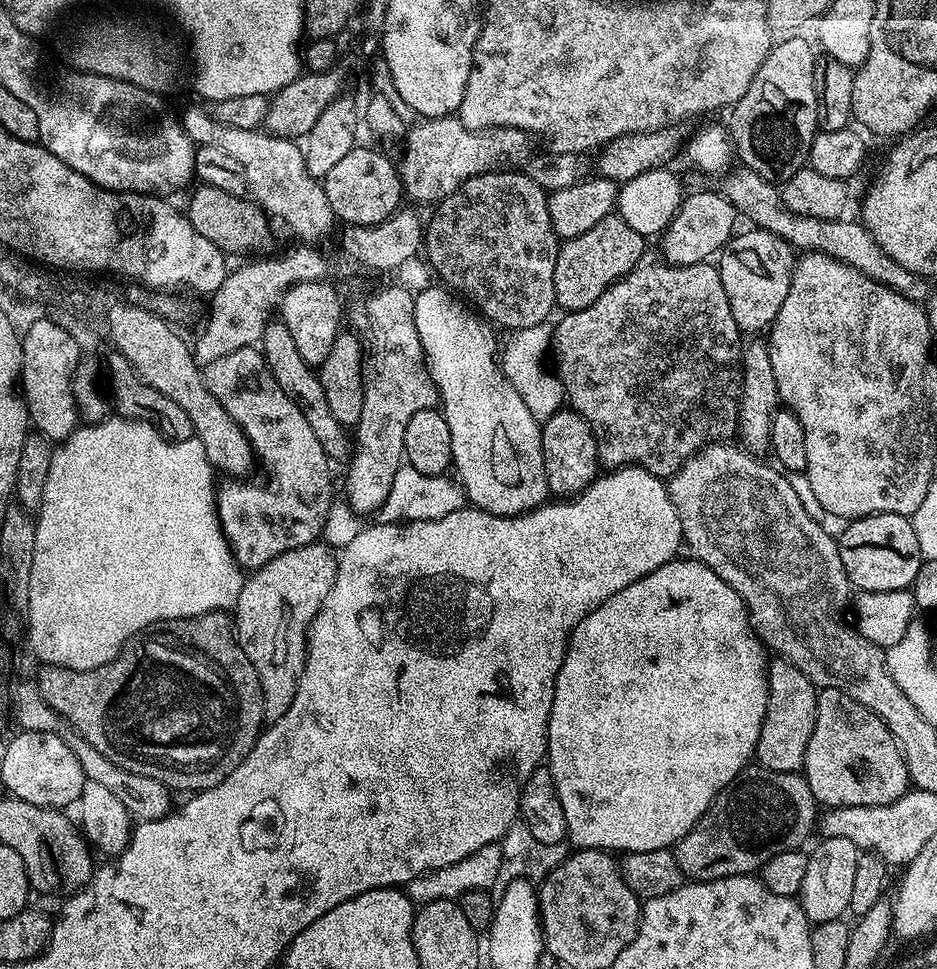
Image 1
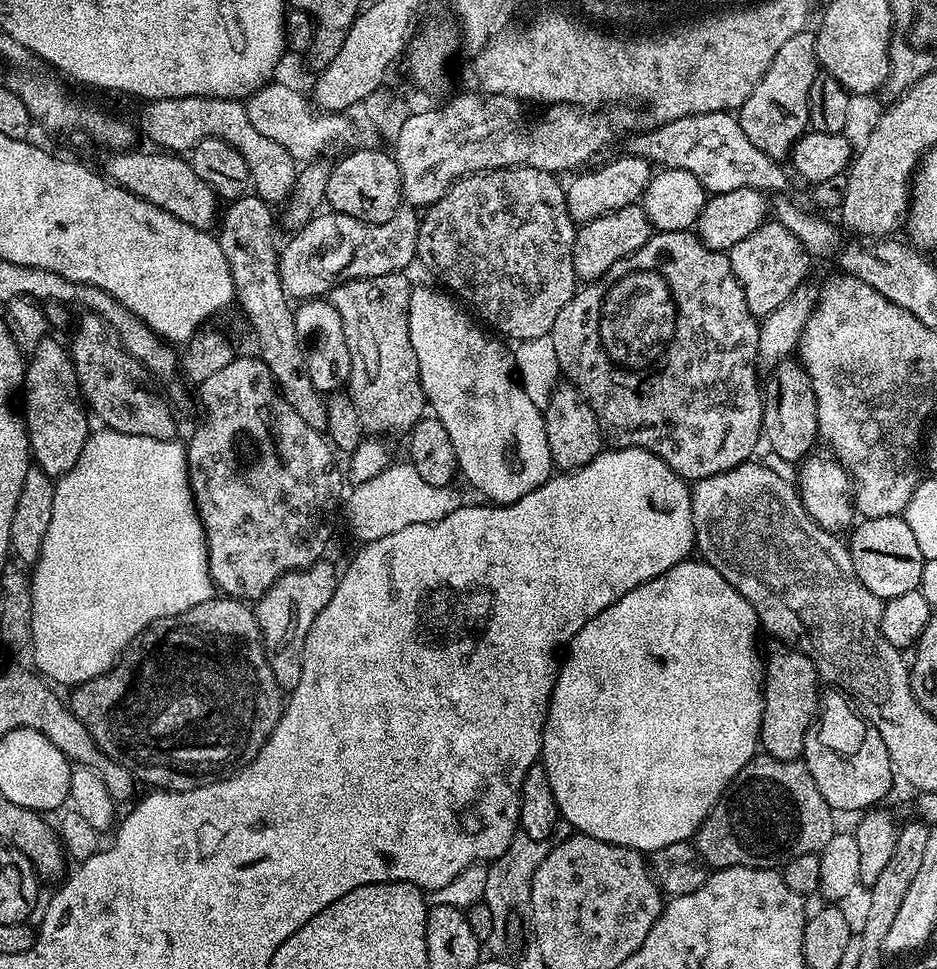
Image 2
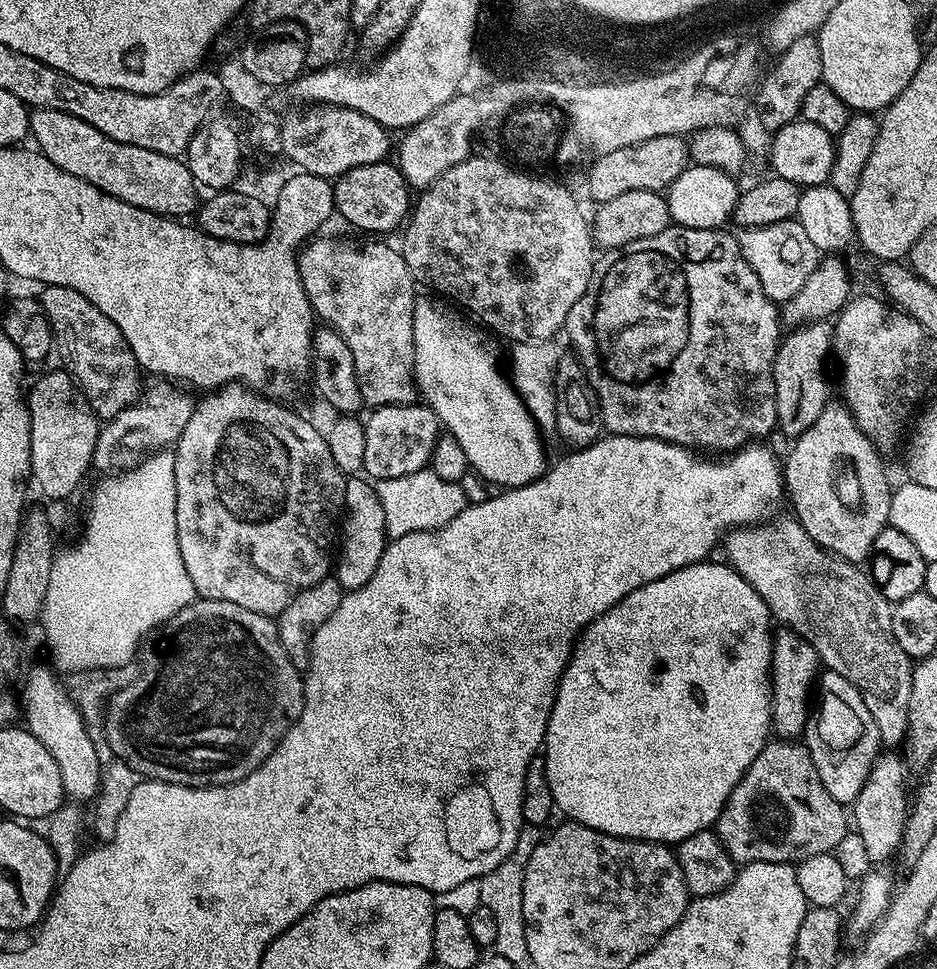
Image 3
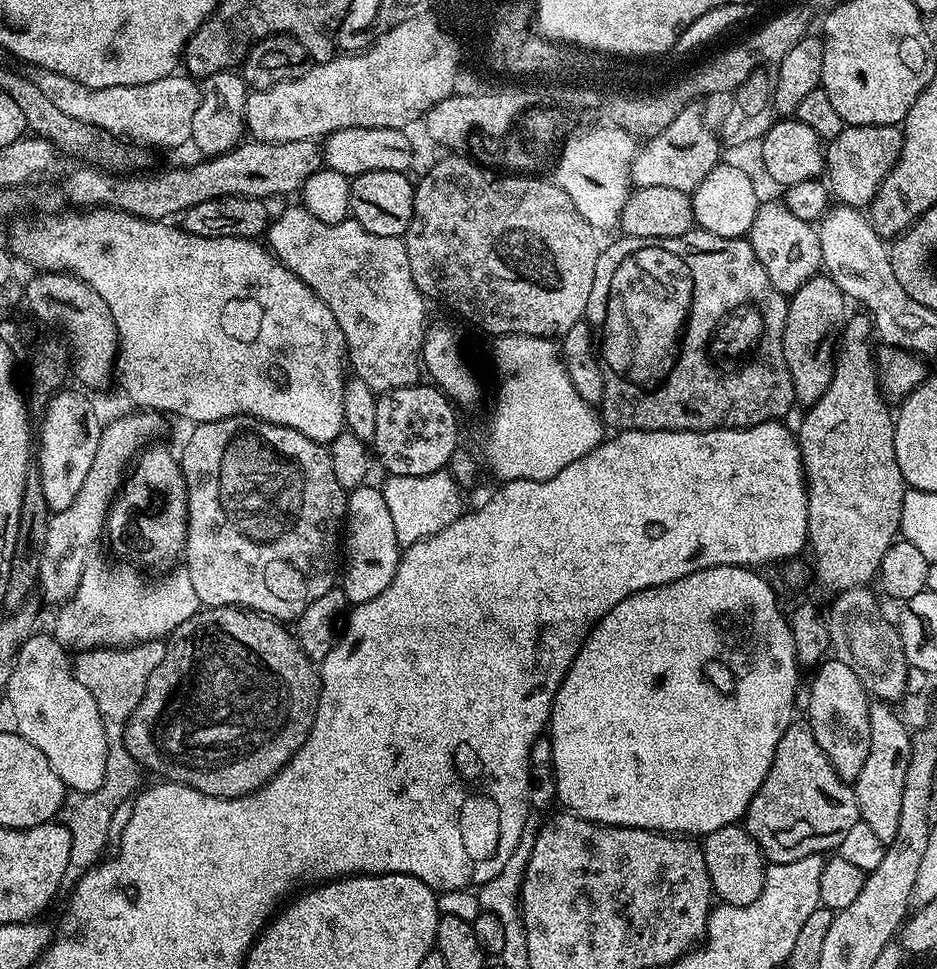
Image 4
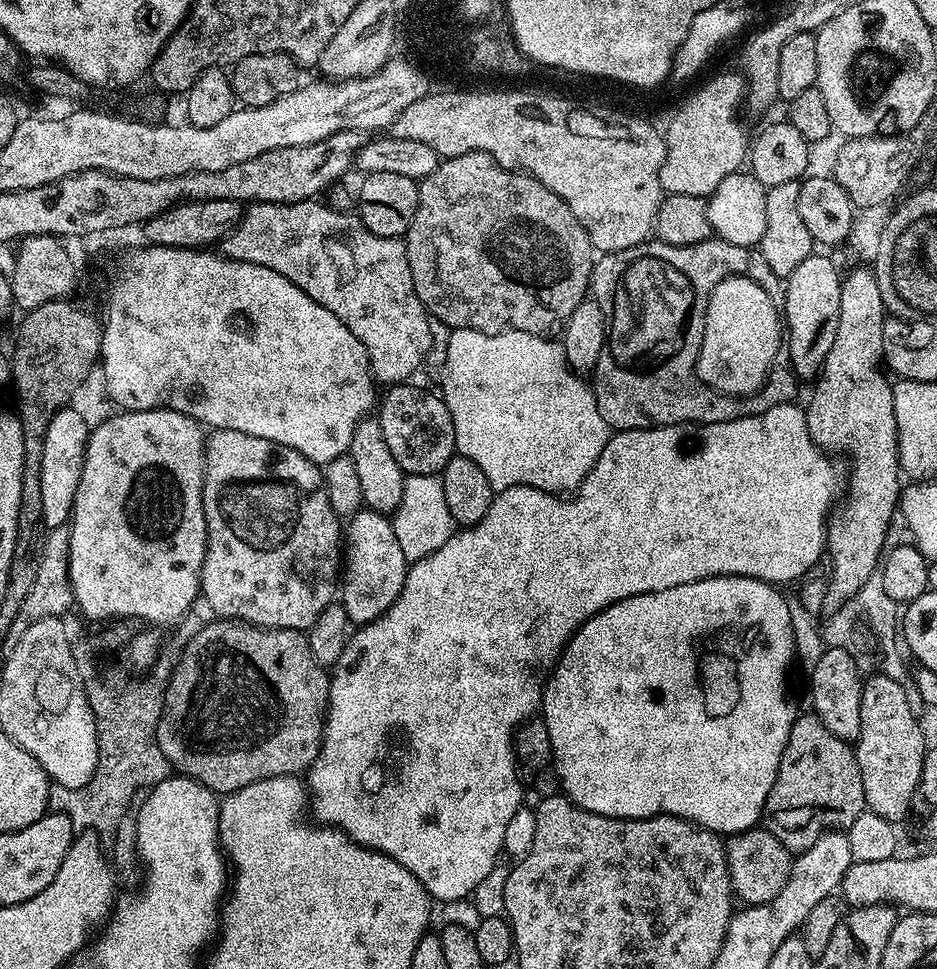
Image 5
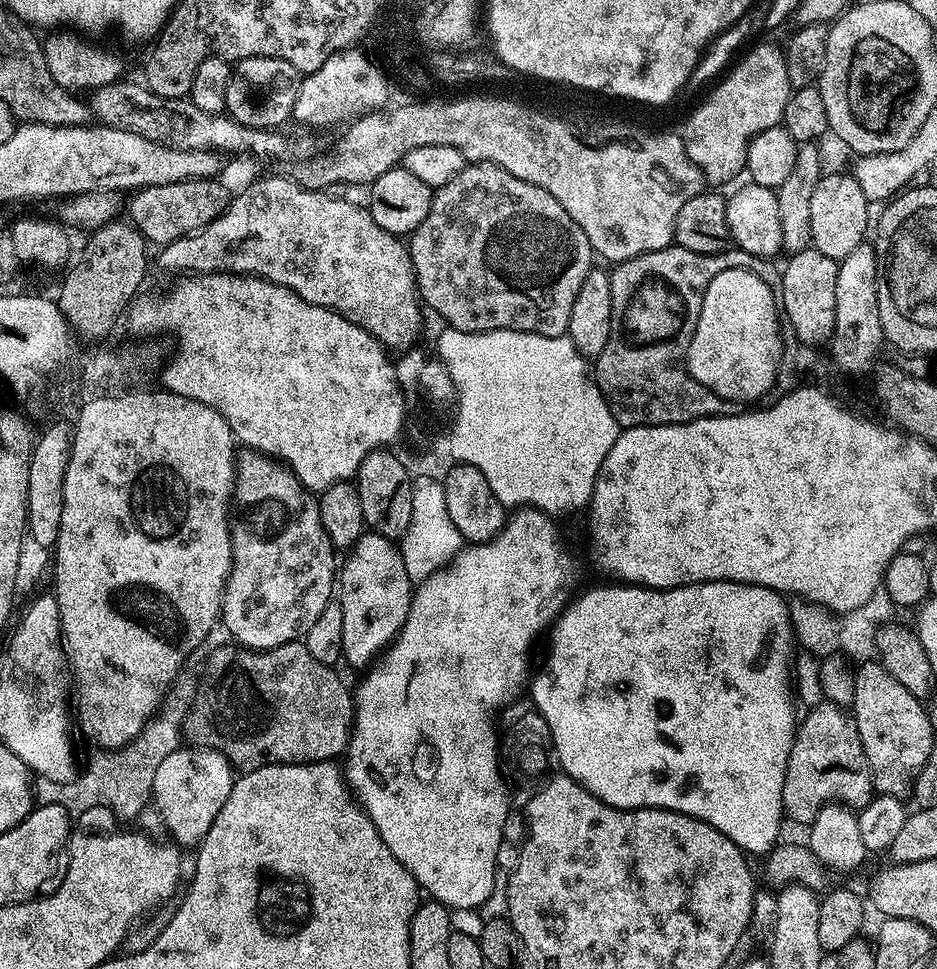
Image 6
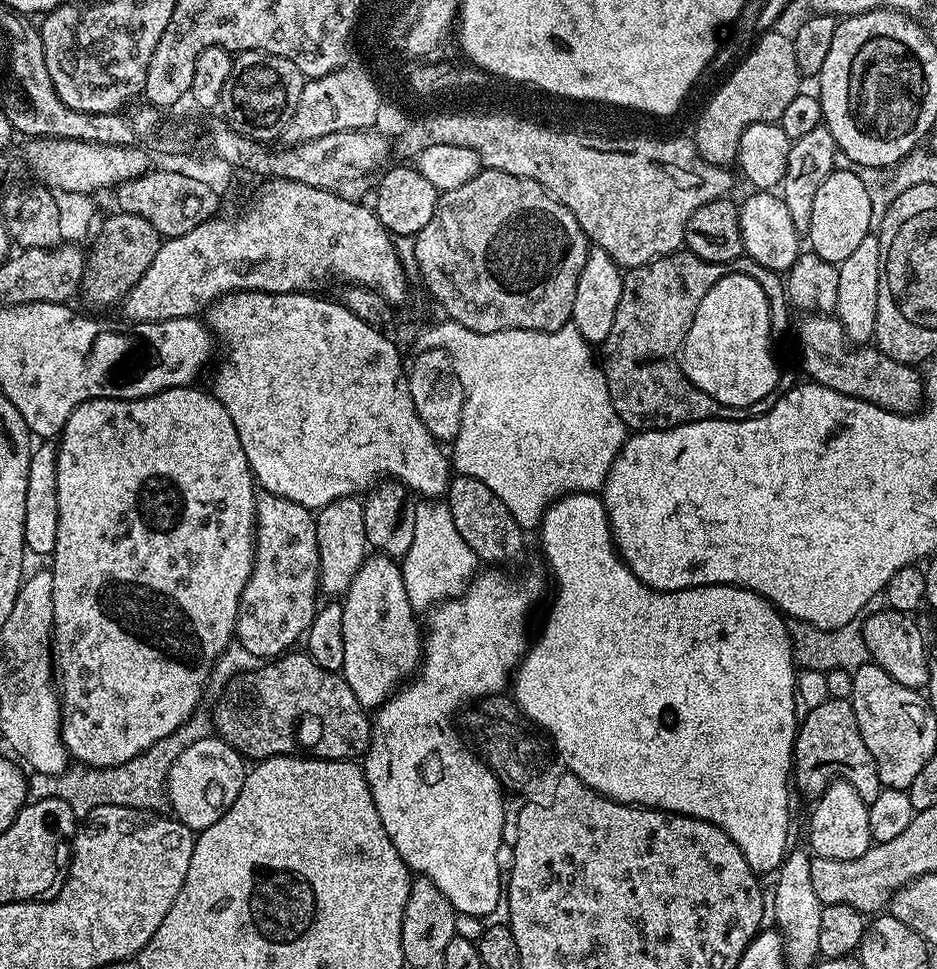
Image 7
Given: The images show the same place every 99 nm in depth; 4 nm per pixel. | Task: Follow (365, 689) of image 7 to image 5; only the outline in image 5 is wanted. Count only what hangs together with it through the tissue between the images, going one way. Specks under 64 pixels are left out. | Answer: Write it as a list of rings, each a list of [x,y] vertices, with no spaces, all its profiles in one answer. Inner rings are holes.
[[[361,510],[346,524],[346,563],[342,568],[342,587],[339,603],[350,614],[353,625],[363,626],[374,622],[398,598],[406,582],[410,562],[394,538],[391,519],[382,512]]]

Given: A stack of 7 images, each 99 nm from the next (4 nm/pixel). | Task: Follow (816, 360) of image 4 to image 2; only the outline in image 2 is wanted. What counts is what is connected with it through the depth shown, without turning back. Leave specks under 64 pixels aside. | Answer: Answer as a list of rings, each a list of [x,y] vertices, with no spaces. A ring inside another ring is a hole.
[[[789,358],[782,360],[777,368],[767,373],[764,389],[764,409],[762,410],[762,437],[763,443],[780,460],[785,460],[793,466],[799,465],[805,458],[813,455],[815,444],[818,444],[820,431],[818,430],[818,406],[814,398],[814,386],[806,374],[803,364],[799,359]]]

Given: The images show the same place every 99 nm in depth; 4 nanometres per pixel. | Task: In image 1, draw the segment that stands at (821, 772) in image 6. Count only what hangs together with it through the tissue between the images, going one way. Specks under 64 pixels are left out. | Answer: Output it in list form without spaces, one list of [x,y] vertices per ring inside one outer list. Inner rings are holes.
[[[749,766],[718,793],[706,814],[674,845],[676,861],[692,882],[751,876],[774,854],[803,849],[817,824],[818,805],[800,772]]]

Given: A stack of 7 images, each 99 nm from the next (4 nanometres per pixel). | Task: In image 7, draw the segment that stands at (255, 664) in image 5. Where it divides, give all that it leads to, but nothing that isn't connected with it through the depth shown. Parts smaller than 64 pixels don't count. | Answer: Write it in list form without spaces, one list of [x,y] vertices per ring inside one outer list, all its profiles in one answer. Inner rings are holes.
[[[289,650],[275,658],[269,659],[261,668],[256,668],[253,672],[248,672],[245,676],[240,676],[237,680],[232,680],[228,684],[228,689],[220,696],[220,701],[216,704],[216,716],[214,715],[214,728],[217,733],[227,742],[231,748],[235,748],[241,757],[247,758],[252,762],[268,760],[272,756],[294,756],[297,754],[307,754],[309,757],[317,760],[350,760],[355,761],[357,758],[363,757],[367,752],[369,744],[372,742],[372,726],[370,723],[369,713],[358,702],[358,698],[354,698],[354,690],[350,690],[350,686],[345,682],[343,675],[330,670],[322,670],[322,666],[318,666],[311,658],[308,657],[307,651]]]

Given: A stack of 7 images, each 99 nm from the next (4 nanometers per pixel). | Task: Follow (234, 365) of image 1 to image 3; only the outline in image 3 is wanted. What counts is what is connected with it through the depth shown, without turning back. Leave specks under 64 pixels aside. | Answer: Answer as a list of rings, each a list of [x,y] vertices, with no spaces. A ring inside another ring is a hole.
[[[237,383],[229,384],[211,394],[205,395],[197,403],[194,414],[190,414],[190,422],[186,422],[186,430],[177,438],[174,445],[174,482],[176,483],[176,537],[182,560],[186,566],[186,574],[190,574],[190,582],[194,586],[197,597],[201,600],[225,600],[234,602],[234,606],[246,606],[246,610],[254,610],[263,616],[279,617],[290,601],[302,590],[314,586],[319,580],[329,575],[334,564],[334,541],[338,536],[338,521],[344,507],[344,473],[334,466],[334,458],[330,458],[330,446],[325,433],[320,432],[304,416],[299,416],[287,403],[273,400],[247,386]]]

